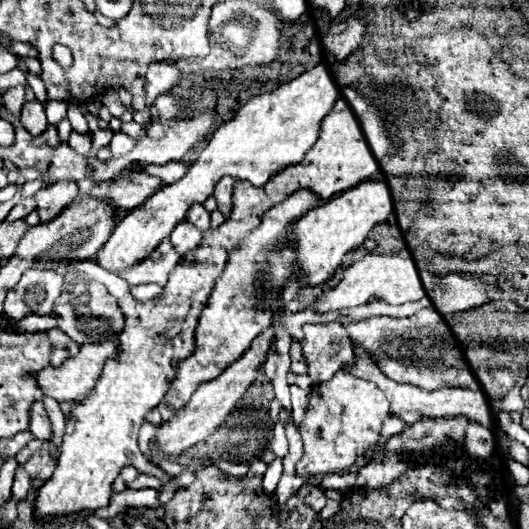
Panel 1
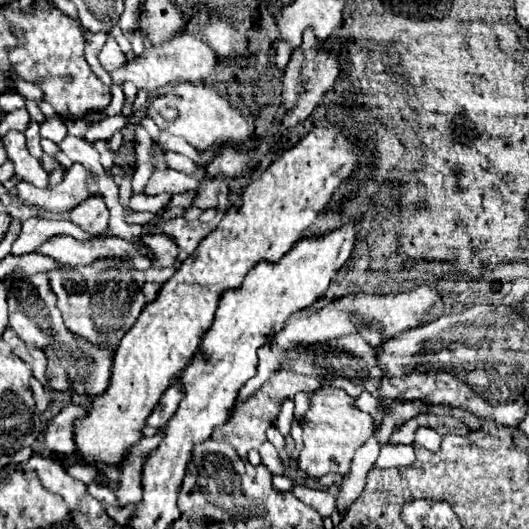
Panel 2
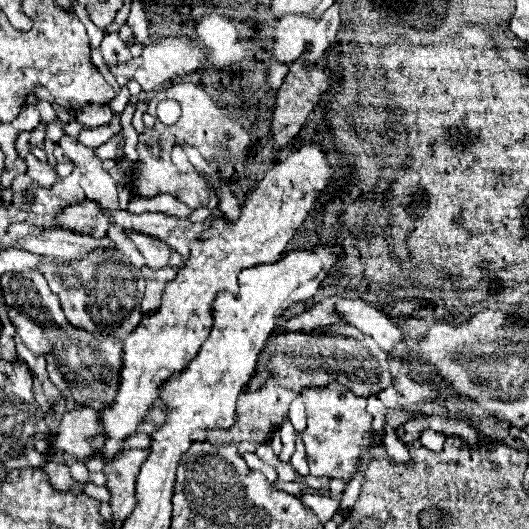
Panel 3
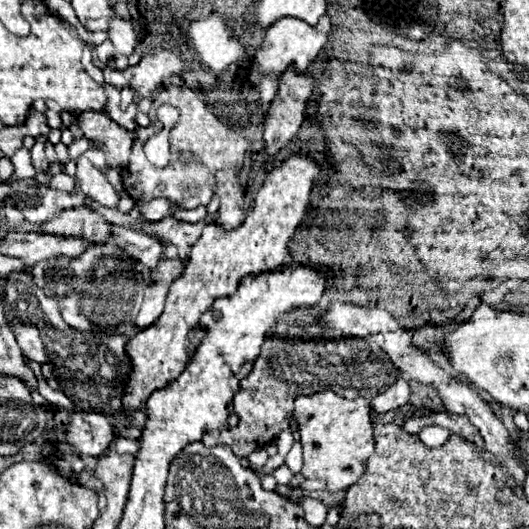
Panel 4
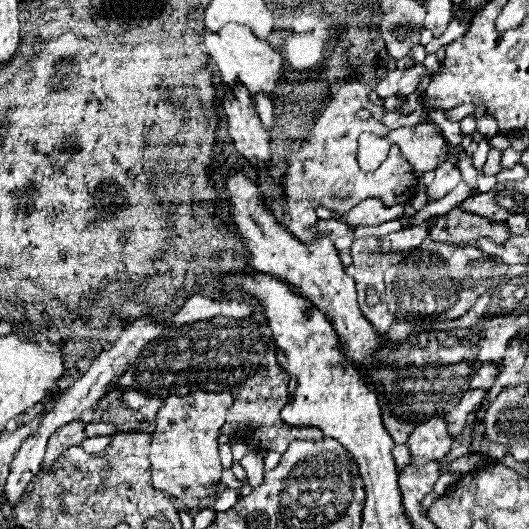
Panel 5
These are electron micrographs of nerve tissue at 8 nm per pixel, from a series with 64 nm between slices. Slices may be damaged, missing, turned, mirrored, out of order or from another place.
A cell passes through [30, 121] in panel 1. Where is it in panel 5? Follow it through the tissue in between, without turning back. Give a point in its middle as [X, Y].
[491, 167]

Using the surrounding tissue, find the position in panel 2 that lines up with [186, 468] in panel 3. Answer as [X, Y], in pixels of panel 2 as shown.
[192, 462]

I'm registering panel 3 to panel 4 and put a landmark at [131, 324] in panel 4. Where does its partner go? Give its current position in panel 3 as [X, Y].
[134, 319]

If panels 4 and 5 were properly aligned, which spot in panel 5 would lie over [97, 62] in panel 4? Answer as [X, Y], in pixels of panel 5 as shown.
[427, 59]

